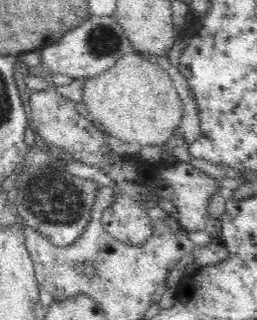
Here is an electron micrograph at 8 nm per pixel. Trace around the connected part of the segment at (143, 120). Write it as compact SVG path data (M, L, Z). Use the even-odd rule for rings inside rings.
M136 51L117 58L114 67L105 73L88 78L82 99L88 117L100 122L108 134L138 145L166 143L181 125L184 113L182 100L168 73Z

